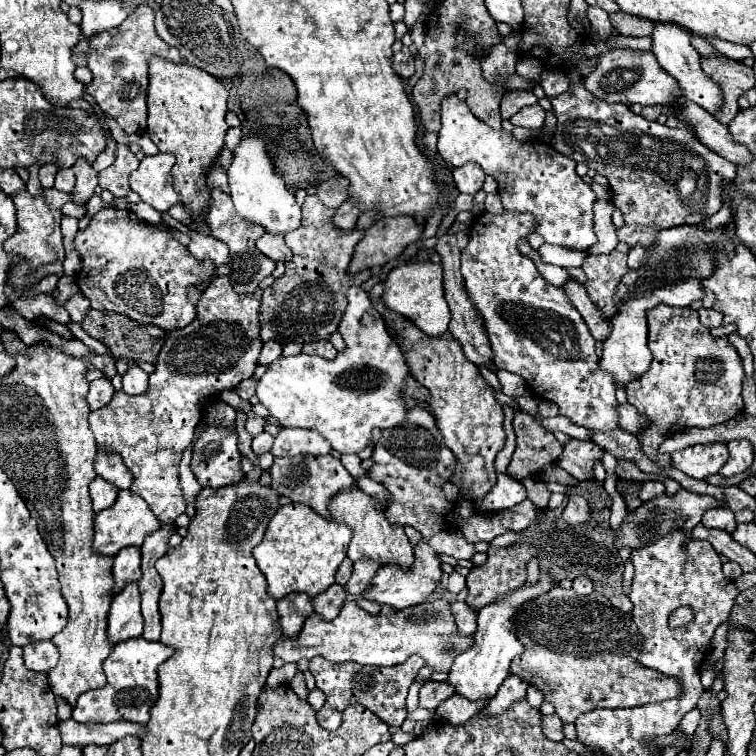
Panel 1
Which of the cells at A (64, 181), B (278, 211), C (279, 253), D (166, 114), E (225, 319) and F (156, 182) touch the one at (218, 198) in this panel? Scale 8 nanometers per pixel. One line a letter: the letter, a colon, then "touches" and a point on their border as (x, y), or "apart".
A: apart
B: touches (244, 218)
C: touches (260, 250)
D: touches (210, 198)
E: touches (235, 290)
F: apart

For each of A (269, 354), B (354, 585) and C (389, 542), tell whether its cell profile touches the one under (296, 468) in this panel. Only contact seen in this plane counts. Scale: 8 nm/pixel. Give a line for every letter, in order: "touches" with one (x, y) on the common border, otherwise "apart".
A: apart
B: apart
C: touches (336, 495)

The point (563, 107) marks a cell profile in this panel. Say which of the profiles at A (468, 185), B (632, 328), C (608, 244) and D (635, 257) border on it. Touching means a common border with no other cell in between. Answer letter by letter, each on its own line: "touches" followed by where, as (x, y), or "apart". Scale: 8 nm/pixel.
A: apart
B: touches (672, 227)
C: touches (617, 236)
D: touches (639, 244)

